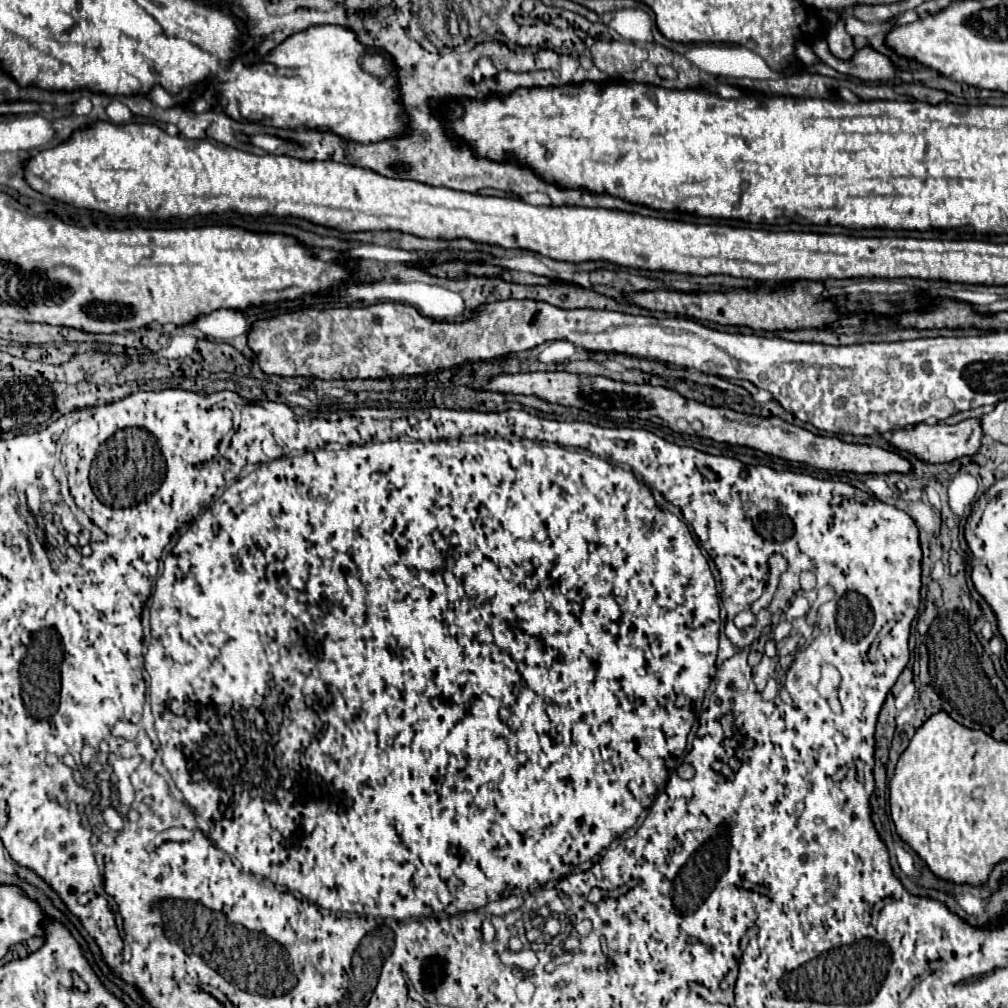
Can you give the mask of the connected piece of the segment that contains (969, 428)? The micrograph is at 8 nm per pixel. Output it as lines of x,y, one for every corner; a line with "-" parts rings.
971,418
971,420
963,420
955,426
947,426
947,424
935,424
935,426
929,426
925,422
921,424
915,424
913,428
899,428
899,430
893,430
891,432
891,444
897,448
897,450
905,450
909,454
913,454
915,458
923,460
923,462
929,462
929,464
943,464
943,462
953,462
957,458
963,458
963,456
973,456
979,446
981,446
981,438
983,438
983,432
981,432
981,424
977,418

